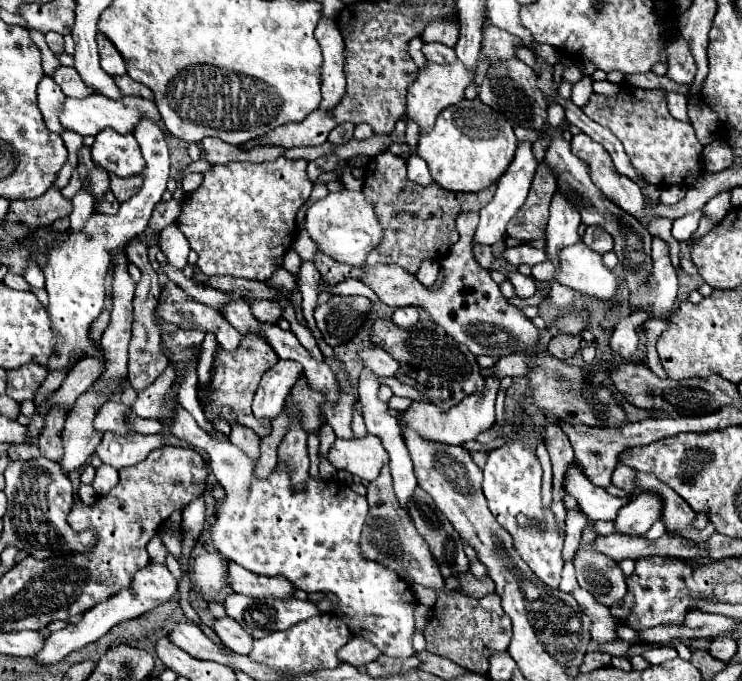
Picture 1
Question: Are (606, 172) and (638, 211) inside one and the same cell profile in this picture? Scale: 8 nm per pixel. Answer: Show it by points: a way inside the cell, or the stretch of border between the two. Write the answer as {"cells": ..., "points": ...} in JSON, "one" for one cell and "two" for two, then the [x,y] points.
{"cells":"one","points":[[622,196]]}

